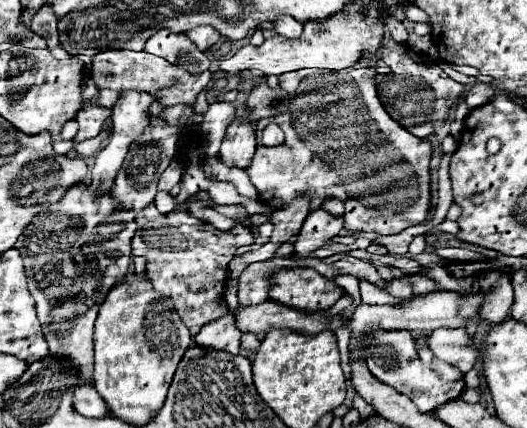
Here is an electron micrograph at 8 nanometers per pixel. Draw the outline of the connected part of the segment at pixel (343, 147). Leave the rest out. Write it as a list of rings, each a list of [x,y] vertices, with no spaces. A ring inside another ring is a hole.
[[[307,68],[307,70],[297,70],[297,72],[289,72],[289,74],[283,74],[283,76],[279,76],[279,84],[281,84],[281,88],[289,94],[289,98],[295,98],[295,104],[289,104],[289,110],[285,112],[285,114],[279,114],[279,116],[273,116],[273,118],[263,118],[263,120],[259,120],[257,122],[257,132],[259,130],[263,130],[267,124],[271,124],[271,122],[275,122],[275,124],[279,124],[281,128],[283,128],[283,132],[285,132],[285,144],[283,146],[273,146],[273,148],[267,148],[267,146],[263,146],[263,144],[257,144],[257,150],[255,150],[255,156],[253,156],[253,160],[251,160],[251,166],[247,168],[247,174],[249,174],[249,178],[251,178],[251,182],[253,182],[253,186],[259,190],[259,198],[261,200],[265,200],[267,204],[269,202],[273,202],[271,206],[283,206],[283,204],[287,204],[287,202],[291,202],[295,196],[299,196],[299,194],[311,194],[311,196],[323,196],[323,198],[339,198],[339,200],[345,200],[345,213],[344,217],[344,228],[349,232],[375,232],[377,234],[399,234],[399,232],[403,232],[405,228],[409,228],[409,226],[415,226],[415,224],[423,224],[425,220],[427,220],[427,216],[429,216],[429,212],[431,212],[431,176],[429,176],[429,162],[431,162],[431,144],[429,144],[429,140],[423,140],[423,138],[417,138],[417,136],[413,136],[413,134],[409,134],[405,128],[401,128],[387,112],[385,112],[385,108],[381,106],[381,102],[379,102],[379,98],[377,98],[377,88],[375,88],[375,70],[373,68],[357,68],[357,70],[351,70],[351,68],[347,68],[347,70],[339,70],[339,72],[331,72],[331,70],[311,70],[311,68]],[[355,134],[361,138],[361,144],[355,144]],[[303,138],[331,138],[326,140],[313,140],[308,143],[303,142]],[[331,151],[331,158],[319,158],[324,157],[328,152]],[[381,166],[385,166],[374,173],[369,175],[364,175],[359,179],[351,180],[351,178],[355,178],[355,176],[361,176],[361,174],[367,174],[367,172],[373,172],[373,170],[377,170],[377,168],[381,168]]]

